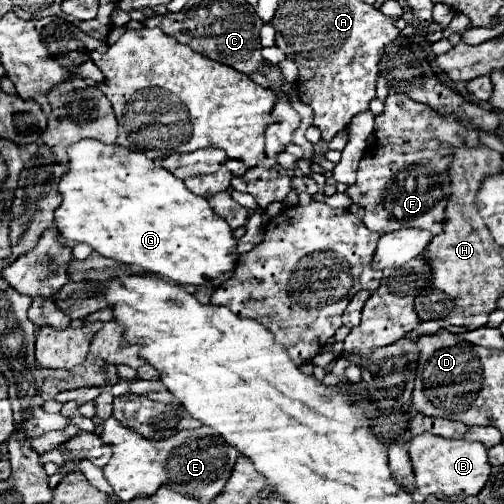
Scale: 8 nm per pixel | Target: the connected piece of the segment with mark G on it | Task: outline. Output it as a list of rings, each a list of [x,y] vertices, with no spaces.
[[[80,140],[72,144],[66,154],[68,170],[58,182],[62,204],[56,208],[54,218],[56,228],[64,238],[84,242],[106,258],[134,264],[178,284],[220,286],[232,276],[238,256],[230,226],[212,212],[206,198],[194,196],[182,180],[172,176],[172,172],[166,172],[156,160],[146,158],[144,152],[134,152],[118,144],[100,144],[98,140]]]

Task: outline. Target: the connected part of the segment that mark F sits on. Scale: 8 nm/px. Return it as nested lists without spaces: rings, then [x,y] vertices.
[[[390,92],[384,112],[376,116],[374,124],[374,136],[378,142],[374,142],[368,150],[374,150],[376,162],[374,164],[364,164],[358,168],[358,180],[348,186],[346,194],[350,200],[366,210],[364,214],[364,224],[370,230],[378,232],[390,232],[398,228],[422,228],[432,234],[442,232],[442,222],[444,222],[444,204],[446,198],[450,196],[450,178],[448,178],[448,166],[452,160],[454,146],[478,146],[478,134],[470,128],[464,128],[456,122],[456,116],[442,116],[440,112],[434,112],[430,106],[414,102],[402,94]]]

